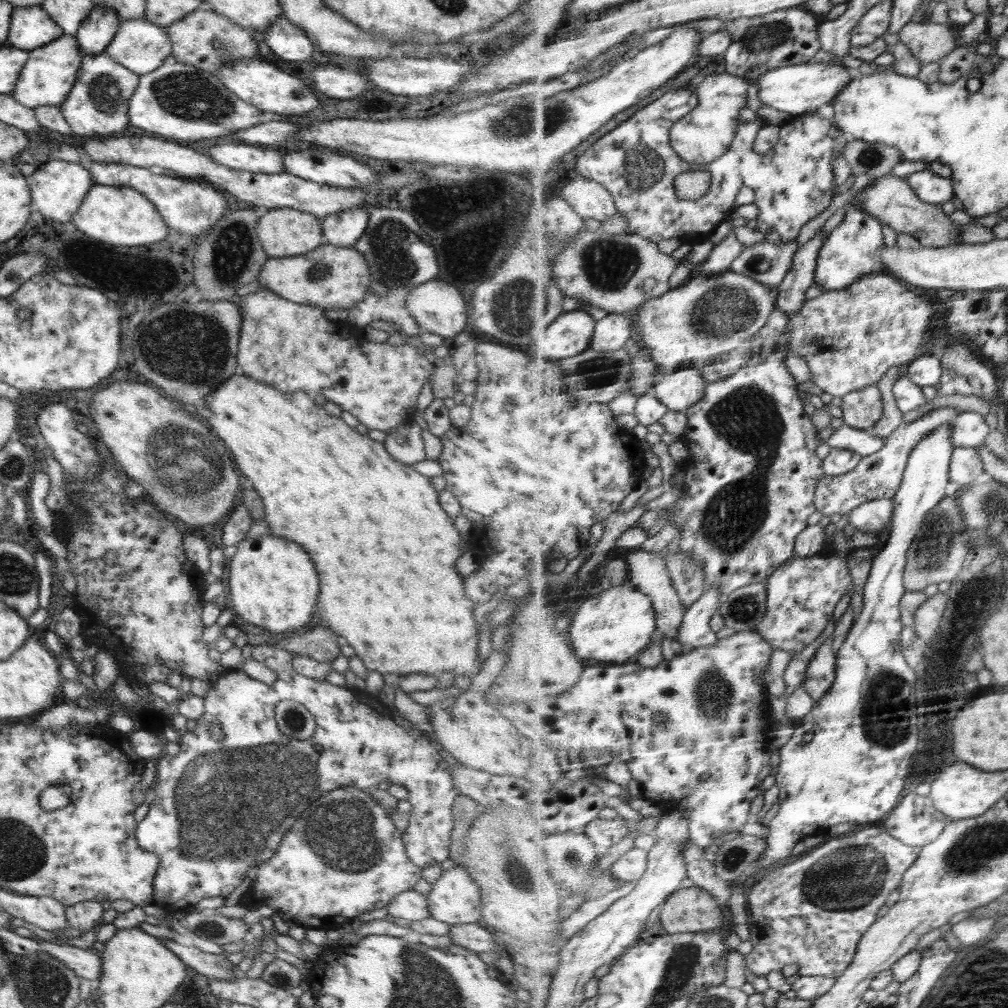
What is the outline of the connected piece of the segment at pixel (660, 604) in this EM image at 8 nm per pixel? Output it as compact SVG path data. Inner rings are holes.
M640 548L638 551L632 551L626 560L629 562L631 570L631 584L648 594L655 603L659 617L659 630L665 635L664 640L674 640L675 644L680 646L678 644L680 629L689 610L684 606L679 591L675 587L675 581L671 577L670 566L667 565L666 559L658 556L654 551L646 551Z

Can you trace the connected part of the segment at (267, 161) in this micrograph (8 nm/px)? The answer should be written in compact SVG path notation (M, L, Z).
M222 144L222 146L212 146L210 150L206 150L206 153L216 162L234 170L246 170L264 174L288 173L283 167L282 156L278 152L274 152L274 150L262 150L262 148L244 146L244 144Z

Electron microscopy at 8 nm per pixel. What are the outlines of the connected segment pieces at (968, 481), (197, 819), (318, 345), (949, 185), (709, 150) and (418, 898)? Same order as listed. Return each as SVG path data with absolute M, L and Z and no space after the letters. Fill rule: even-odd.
M979 447L956 448L952 460L951 481L964 487L974 485L987 472Z
M258 645L252 647L252 649L251 656L254 657L254 660L265 664L272 672L275 672L275 681L266 684L265 682L250 678L244 671L237 669L227 670L220 678L217 678L214 682L209 682L208 692L203 697L205 700L204 715L197 720L194 731L190 732L186 730L182 733L181 740L179 741L181 749L177 755L171 756L164 753L158 760L153 784L153 787L156 789L156 798L154 798L154 802L149 804L150 809L146 817L138 824L138 828L136 828L136 840L138 840L140 848L156 854L160 859L158 870L153 880L155 904L160 905L167 912L176 912L186 909L188 906L195 906L202 898L214 898L214 896L226 897L243 881L245 876L253 874L256 866L259 866L261 862L270 860L274 856L274 853L278 850L278 844L280 844L282 836L292 828L292 824L296 822L296 818L300 818L302 811L306 810L311 805L311 802L338 787L352 786L369 794L372 788L385 780L388 780L391 784L403 786L409 794L408 801L411 804L411 811L409 812L409 824L401 837L410 862L419 866L422 870L422 868L426 868L427 866L440 865L444 860L449 858L449 846L451 845L451 832L453 829L451 810L454 806L455 798L460 794L460 789L455 786L455 782L452 780L450 766L440 756L435 744L429 740L425 729L415 725L415 729L406 731L394 722L390 712L384 714L381 709L378 709L375 701L364 694L347 686L336 686L328 683L326 680L308 678L300 674L293 669L292 661L294 653L292 652L269 645ZM292 699L298 700L300 704L307 707L315 718L317 725L314 735L309 740L302 741L288 738L277 727L277 722L275 721L276 705L281 700ZM212 723L218 723L222 727L222 732L224 732L222 741L216 741L210 737L209 728Z
M262 286L256 292L243 296L239 309L242 324L237 361L241 372L252 377L252 380L273 386L281 393L304 391L311 397L322 394L342 410L351 412L368 429L388 432L417 415L416 400L422 392L422 386L435 371L435 365L420 355L416 347L406 342L394 346L388 341L368 341L362 327L327 319L324 309L286 300Z
M930 168L912 173L908 179L924 202L940 206L956 197L955 182L952 177L946 178L944 175L936 174L936 171Z
M712 73L696 82L688 83L697 90L698 106L671 130L671 145L688 162L710 164L724 156L736 140L742 124L743 110L748 108L750 85L745 78L727 73Z
M414 889L400 892L392 898L385 908L392 916L411 921L431 917L428 912L426 896Z

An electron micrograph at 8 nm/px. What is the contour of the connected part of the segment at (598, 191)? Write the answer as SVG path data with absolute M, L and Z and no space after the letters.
M585 176L570 182L570 186L566 186L564 190L563 197L585 219L594 218L602 222L618 213L617 202L610 189Z

